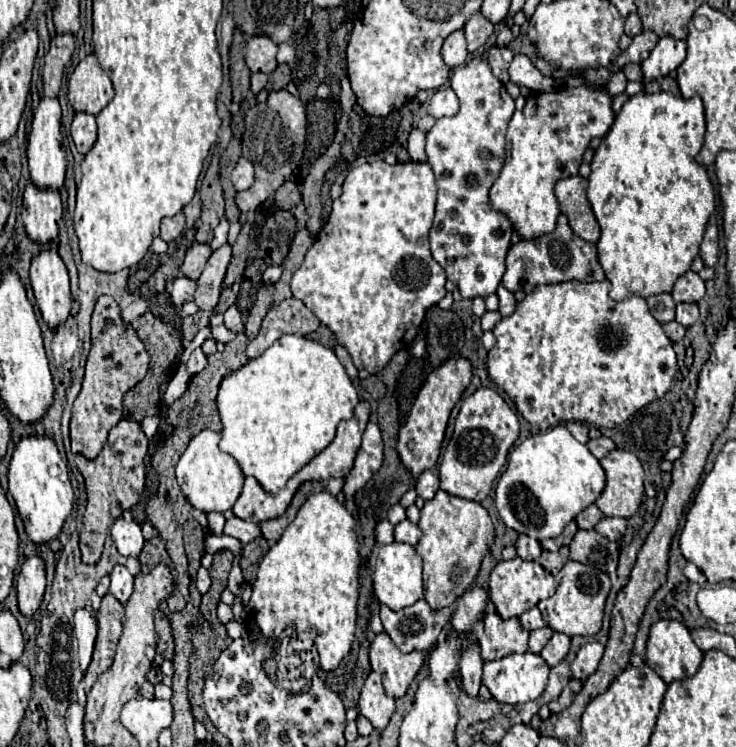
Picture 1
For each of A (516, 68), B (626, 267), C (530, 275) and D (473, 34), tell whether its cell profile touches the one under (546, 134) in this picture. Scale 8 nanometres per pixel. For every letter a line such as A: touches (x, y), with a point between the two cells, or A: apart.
A: touches (544, 91)
B: touches (610, 127)
C: touches (543, 233)
D: apart

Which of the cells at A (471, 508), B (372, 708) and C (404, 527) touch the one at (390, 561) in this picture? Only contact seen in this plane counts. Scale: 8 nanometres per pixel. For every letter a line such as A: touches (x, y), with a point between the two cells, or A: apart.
A: touches (422, 570)
B: apart
C: touches (405, 543)

